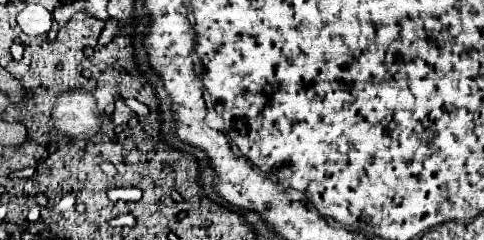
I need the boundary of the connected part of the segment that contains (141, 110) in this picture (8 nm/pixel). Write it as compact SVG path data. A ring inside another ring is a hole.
M116 95L115 97L117 97L117 100L123 100L123 102L138 116L147 116L150 113L149 107L136 99L123 99L120 95Z

